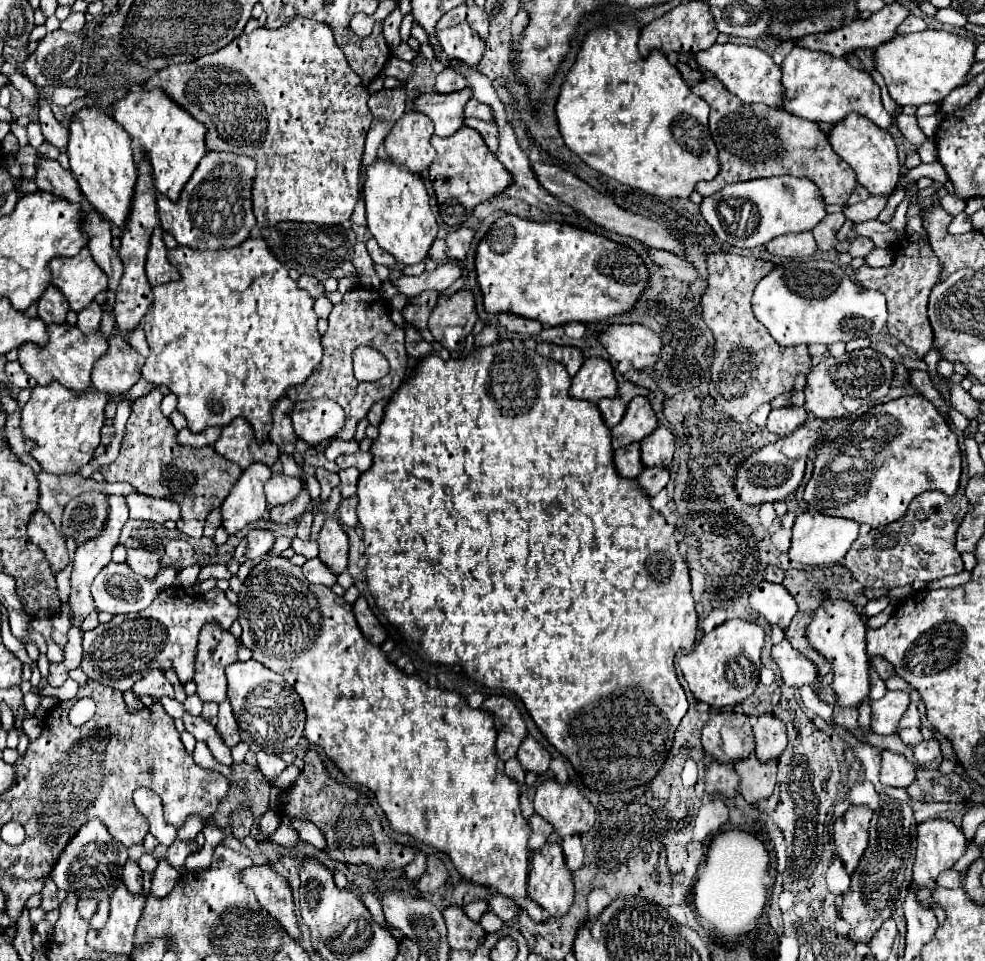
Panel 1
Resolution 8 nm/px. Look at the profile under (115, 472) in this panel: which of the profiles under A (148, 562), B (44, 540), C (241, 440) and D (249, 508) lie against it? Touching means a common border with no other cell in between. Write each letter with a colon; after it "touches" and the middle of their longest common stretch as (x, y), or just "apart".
A: apart
B: apart
C: touches (226, 458)
D: touches (231, 488)

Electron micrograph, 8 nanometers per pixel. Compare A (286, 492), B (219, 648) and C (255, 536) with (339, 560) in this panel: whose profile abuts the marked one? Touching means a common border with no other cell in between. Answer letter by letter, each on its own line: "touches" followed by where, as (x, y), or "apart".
A: apart
B: apart
C: apart

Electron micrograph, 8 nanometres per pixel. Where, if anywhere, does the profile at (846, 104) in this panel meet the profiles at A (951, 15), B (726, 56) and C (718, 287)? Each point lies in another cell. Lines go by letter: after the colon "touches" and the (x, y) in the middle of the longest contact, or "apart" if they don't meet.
A: apart
B: touches (782, 86)
C: apart

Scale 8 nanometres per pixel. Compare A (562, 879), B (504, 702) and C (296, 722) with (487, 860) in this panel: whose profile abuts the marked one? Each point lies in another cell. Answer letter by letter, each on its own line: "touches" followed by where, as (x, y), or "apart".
A: touches (531, 898)
B: touches (496, 732)
C: touches (290, 686)

